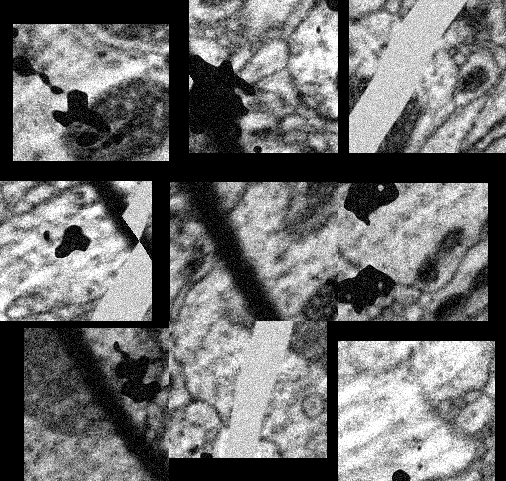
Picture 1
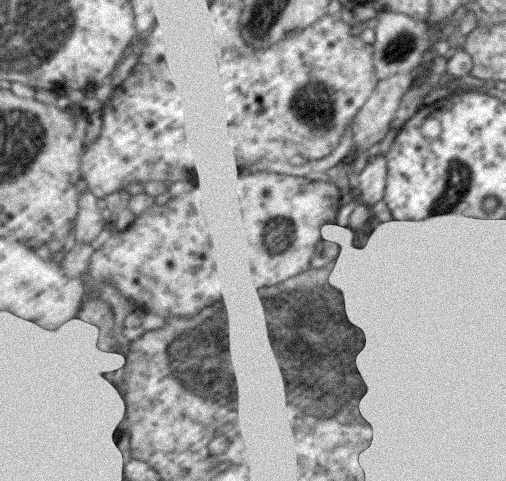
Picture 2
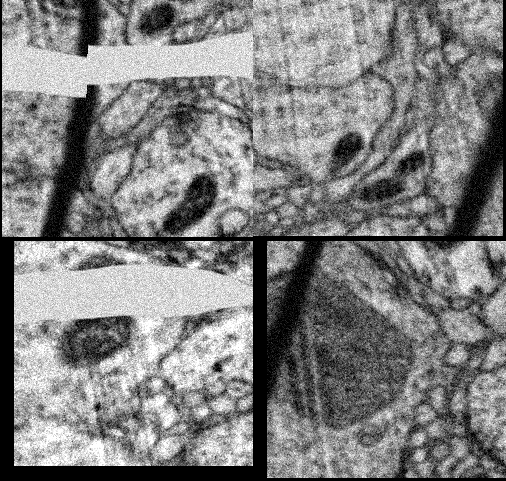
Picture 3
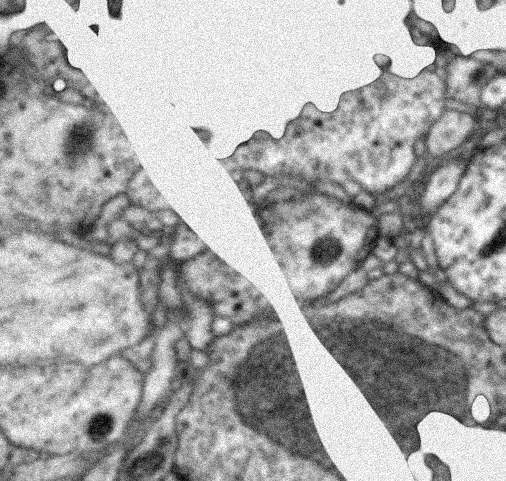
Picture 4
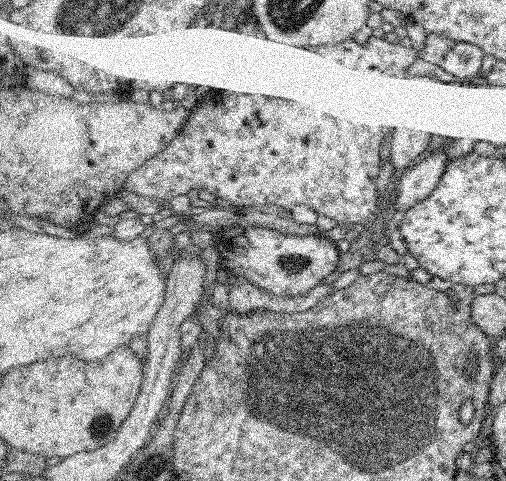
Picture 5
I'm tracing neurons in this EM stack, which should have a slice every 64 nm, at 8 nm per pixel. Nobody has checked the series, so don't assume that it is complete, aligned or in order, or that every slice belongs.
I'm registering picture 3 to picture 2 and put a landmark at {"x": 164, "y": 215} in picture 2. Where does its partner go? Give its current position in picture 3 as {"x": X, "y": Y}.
{"x": 242, "y": 419}

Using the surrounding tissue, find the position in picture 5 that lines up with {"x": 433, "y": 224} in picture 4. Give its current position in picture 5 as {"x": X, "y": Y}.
{"x": 405, "y": 232}

